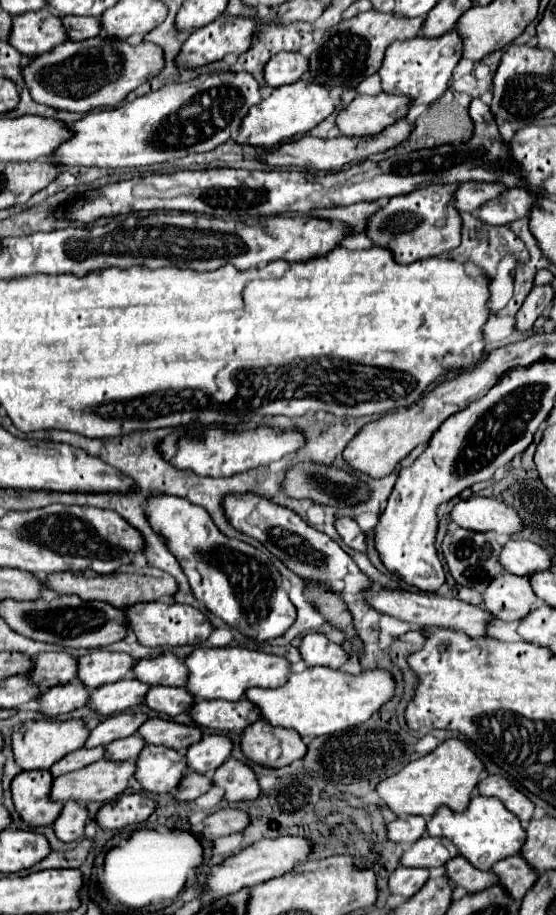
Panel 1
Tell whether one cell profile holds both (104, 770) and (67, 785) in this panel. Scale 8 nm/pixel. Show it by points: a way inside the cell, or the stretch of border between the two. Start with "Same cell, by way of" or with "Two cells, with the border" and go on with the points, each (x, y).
Same cell, by way of (85, 777)

